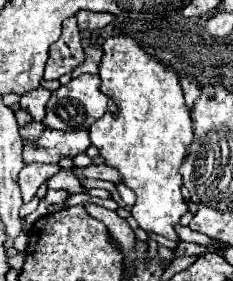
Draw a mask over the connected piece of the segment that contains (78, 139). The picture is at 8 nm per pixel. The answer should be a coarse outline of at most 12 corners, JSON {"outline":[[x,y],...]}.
{"outline":[[46,128],[40,142],[24,142],[24,162],[58,164],[86,152],[88,132]]}

